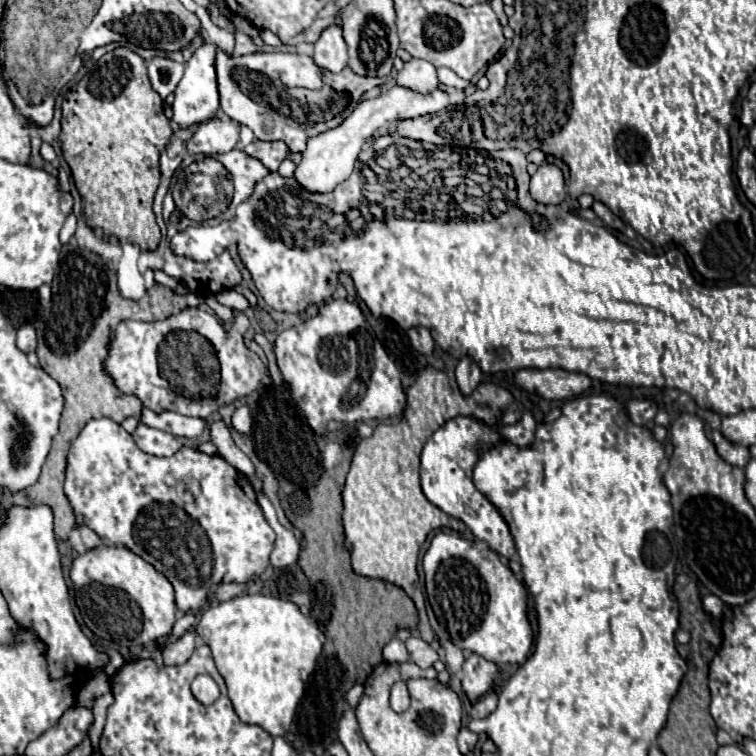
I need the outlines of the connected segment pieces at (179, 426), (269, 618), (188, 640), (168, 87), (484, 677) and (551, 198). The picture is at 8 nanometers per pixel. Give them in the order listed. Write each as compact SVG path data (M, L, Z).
M149 409L141 411L141 423L149 425L153 429L167 431L175 437L185 437L185 439L199 437L203 433L203 429L207 427L207 421L201 417L187 417L187 415L179 415L173 411L153 413Z
M255 593L255 595L233 597L225 603L219 603L217 607L207 609L201 621L197 623L195 633L209 645L217 671L227 683L229 699L233 703L237 717L243 723L263 727L273 737L279 735L283 737L289 731L297 705L305 693L305 681L313 673L317 657L323 651L325 635L319 631L319 627L309 623L309 619L301 615L295 603Z
M191 629L183 637L179 637L175 643L169 643L163 649L163 661L165 665L181 665L191 657L193 651L195 651L195 633Z
M155 57L147 61L147 69L149 69L149 79L153 89L165 99L169 93L175 91L179 79L183 77L185 67L169 57Z
M473 653L463 665L463 691L471 703L483 697L491 687L497 673L497 665L487 661L485 657Z
M543 163L531 177L531 197L537 203L559 205L565 199L565 181L559 167Z

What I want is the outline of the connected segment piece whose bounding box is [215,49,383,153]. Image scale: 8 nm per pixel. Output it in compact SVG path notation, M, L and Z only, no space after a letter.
M217 49L215 69L221 109L237 123L247 125L257 139L285 141L293 153L303 151L309 137L337 127L351 115L365 91L383 83L381 77L363 77L353 73L351 67L345 67L341 73L331 73L315 65L309 55L281 51L257 51L253 55L231 57Z

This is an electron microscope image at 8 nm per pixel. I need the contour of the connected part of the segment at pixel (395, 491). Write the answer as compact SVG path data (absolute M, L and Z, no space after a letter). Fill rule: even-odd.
M379 425L371 437L361 439L355 447L343 487L345 547L351 553L351 565L357 575L389 581L399 585L411 599L417 599L413 601L418 611L418 630L421 637L431 643L435 633L429 623L423 593L417 589L417 555L433 529L459 529L459 525L427 501L419 487L419 473L411 469L411 461L399 457L399 443L391 427L387 433L387 429Z

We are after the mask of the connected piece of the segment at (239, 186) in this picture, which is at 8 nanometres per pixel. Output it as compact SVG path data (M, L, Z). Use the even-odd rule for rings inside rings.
M239 147L231 149L229 153L219 154L219 161L231 173L235 193L233 193L231 204L227 210L219 217L209 220L214 225L233 218L237 203L241 203L241 199L245 199L245 195L249 195L249 191L253 191L253 183L257 183L257 179L263 179L269 173L269 169L259 159L247 155Z

